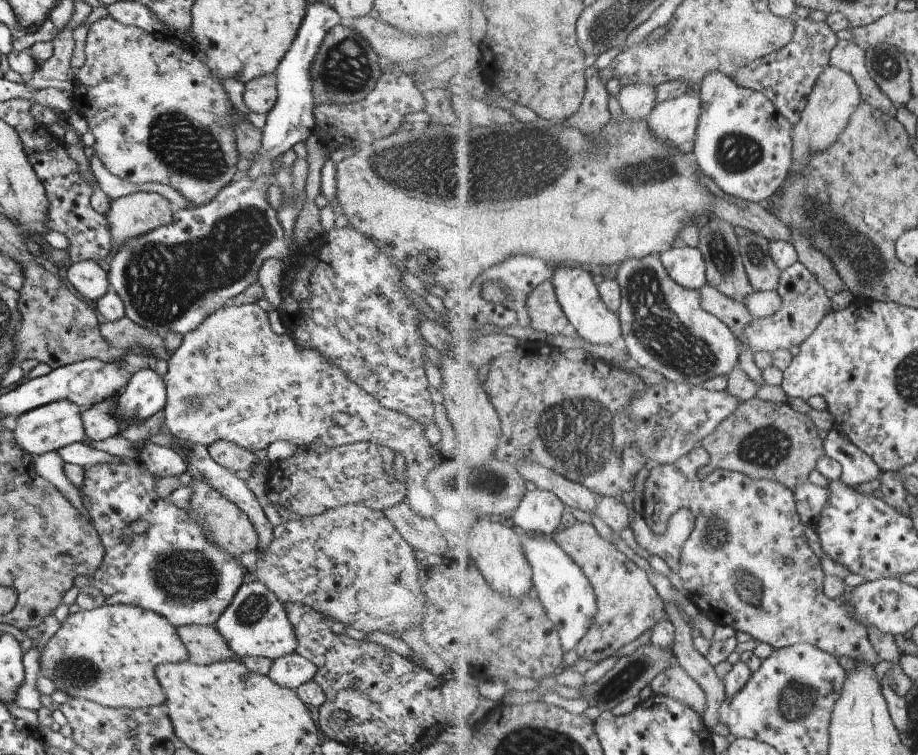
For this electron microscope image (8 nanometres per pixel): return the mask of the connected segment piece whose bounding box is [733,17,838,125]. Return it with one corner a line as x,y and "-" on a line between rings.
796,18
793,40
780,51
750,62
738,70
733,81
739,86
765,93
793,125
796,125
808,105
809,97
816,88
819,77
829,68
829,56
837,46
837,36
825,21

